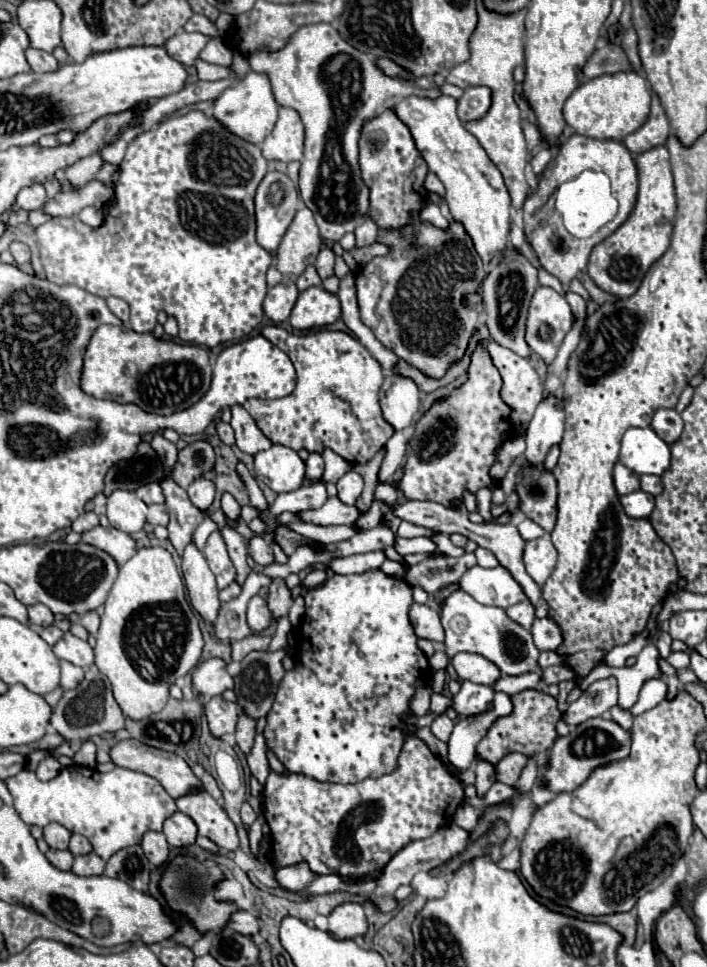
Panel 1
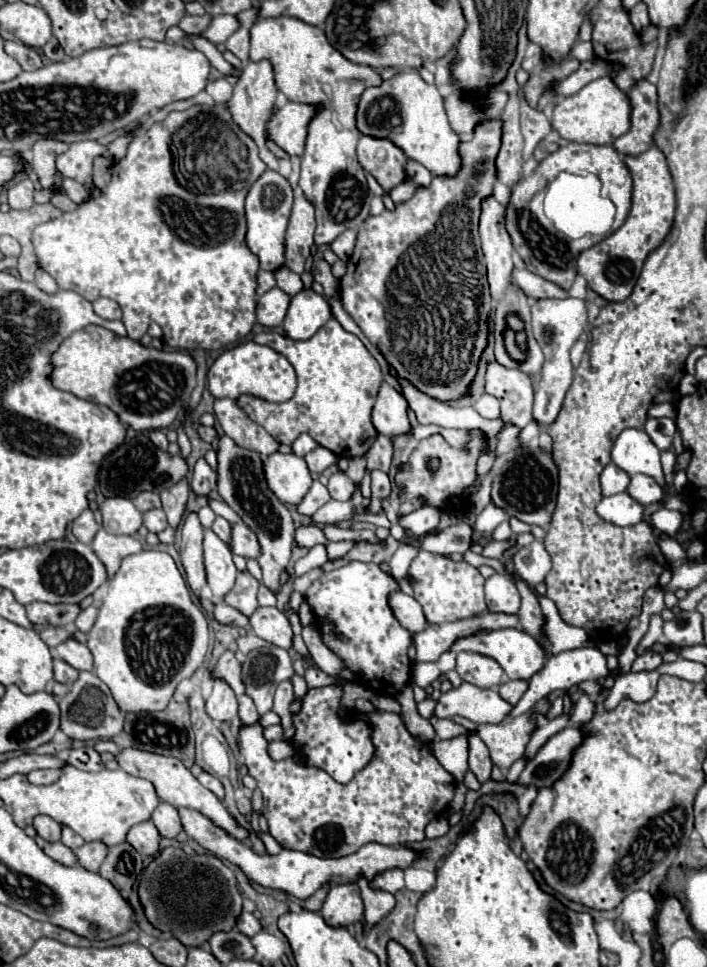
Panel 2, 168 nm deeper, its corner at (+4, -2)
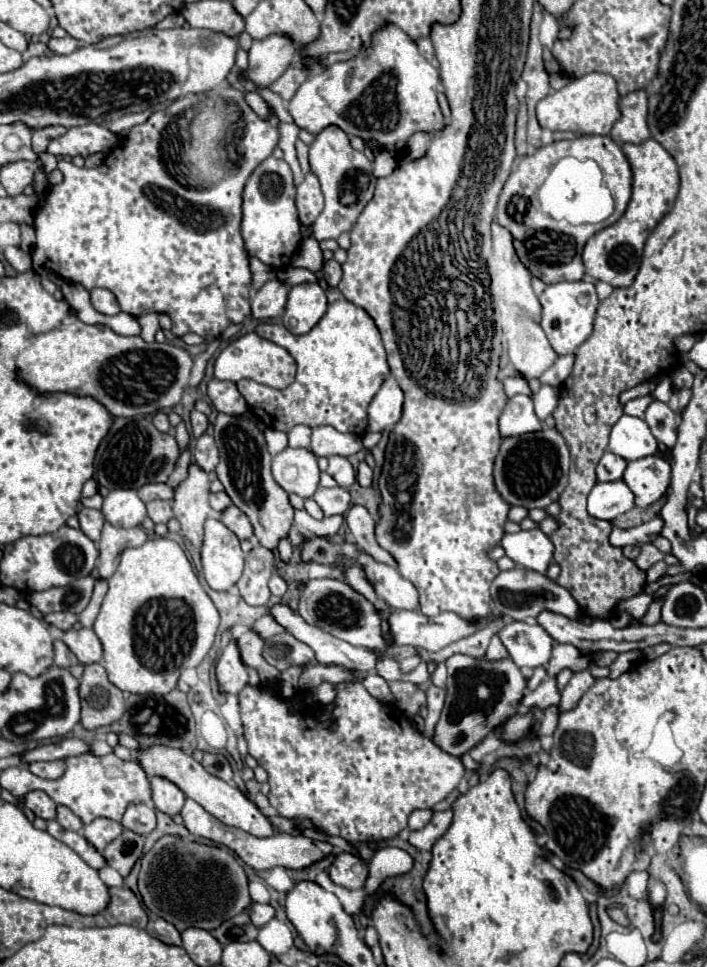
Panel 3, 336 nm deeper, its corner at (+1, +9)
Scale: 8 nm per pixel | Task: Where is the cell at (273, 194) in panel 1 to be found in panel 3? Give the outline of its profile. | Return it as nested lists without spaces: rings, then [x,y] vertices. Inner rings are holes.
[[[267,157],[249,177],[243,191],[243,223],[241,235],[249,255],[261,259],[273,269],[289,265],[293,253],[301,245],[301,225],[295,209],[295,183],[291,167],[283,159]]]

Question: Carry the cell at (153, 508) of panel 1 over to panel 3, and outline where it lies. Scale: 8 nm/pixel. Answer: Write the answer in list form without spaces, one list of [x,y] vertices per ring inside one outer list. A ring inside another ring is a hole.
[[[153,501],[153,503],[147,503],[147,513],[153,519],[153,523],[167,523],[173,517],[171,501]]]

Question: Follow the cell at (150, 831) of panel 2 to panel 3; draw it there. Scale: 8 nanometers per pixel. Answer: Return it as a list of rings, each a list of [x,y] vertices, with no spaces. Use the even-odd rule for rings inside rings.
[[[131,805],[125,811],[121,825],[137,835],[147,837],[157,825],[157,811],[151,805]]]

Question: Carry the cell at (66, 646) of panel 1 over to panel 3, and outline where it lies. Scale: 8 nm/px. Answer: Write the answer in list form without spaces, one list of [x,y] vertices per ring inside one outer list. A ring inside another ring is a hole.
[[[69,629],[63,633],[61,641],[75,653],[75,657],[81,661],[81,663],[97,663],[101,661],[101,641],[99,637],[93,633],[93,629]]]

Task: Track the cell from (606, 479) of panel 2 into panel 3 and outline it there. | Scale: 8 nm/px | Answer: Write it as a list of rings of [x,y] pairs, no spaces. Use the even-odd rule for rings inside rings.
[[[605,451],[605,455],[601,457],[599,465],[597,465],[597,479],[599,481],[619,481],[621,475],[625,473],[627,461],[613,455],[611,451]]]

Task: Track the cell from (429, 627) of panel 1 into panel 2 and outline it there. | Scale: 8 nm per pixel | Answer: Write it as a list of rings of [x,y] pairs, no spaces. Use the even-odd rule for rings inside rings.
[[[394,590],[388,596],[388,604],[392,608],[392,614],[396,616],[396,620],[412,634],[416,634],[418,630],[426,628],[426,618],[422,614],[422,606],[418,606],[418,602],[404,594],[402,590]]]

